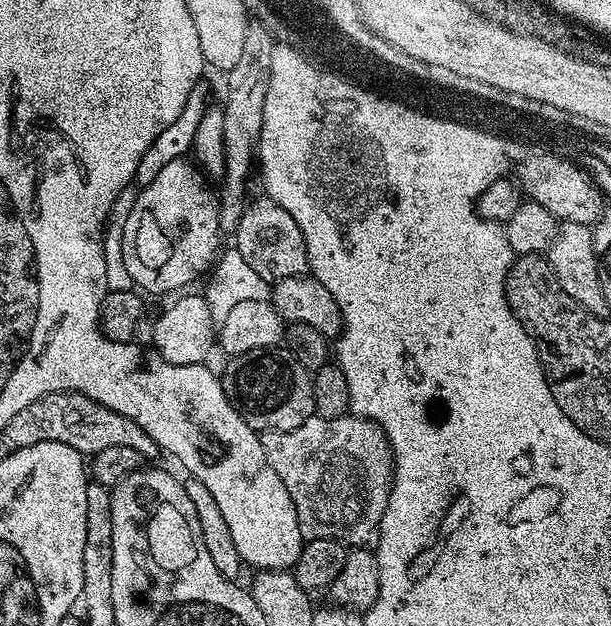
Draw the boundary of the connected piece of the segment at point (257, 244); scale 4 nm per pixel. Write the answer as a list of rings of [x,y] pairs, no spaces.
[[[261,196],[238,218],[238,227],[234,230],[233,245],[244,256],[245,263],[269,284],[281,278],[291,278],[297,274],[306,274],[310,261],[306,255],[306,245],[302,227],[280,208],[269,196]]]

